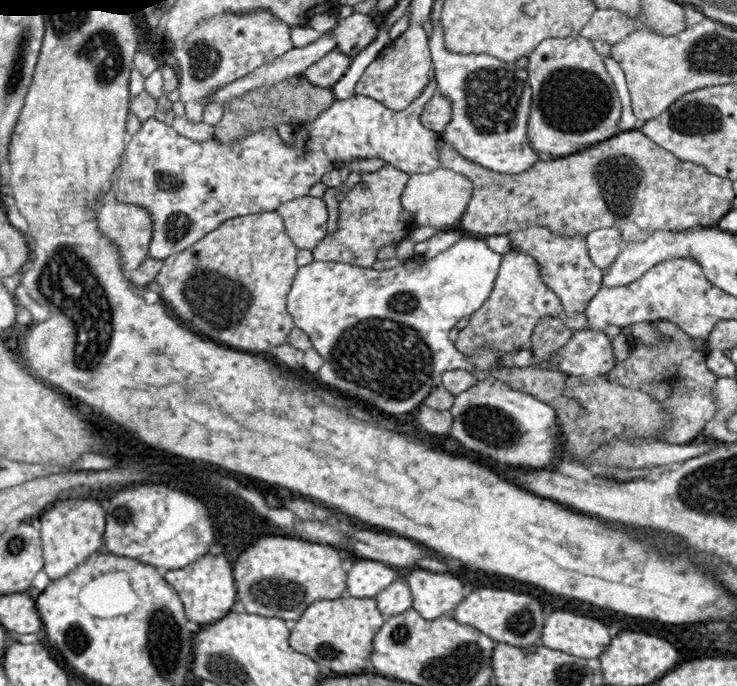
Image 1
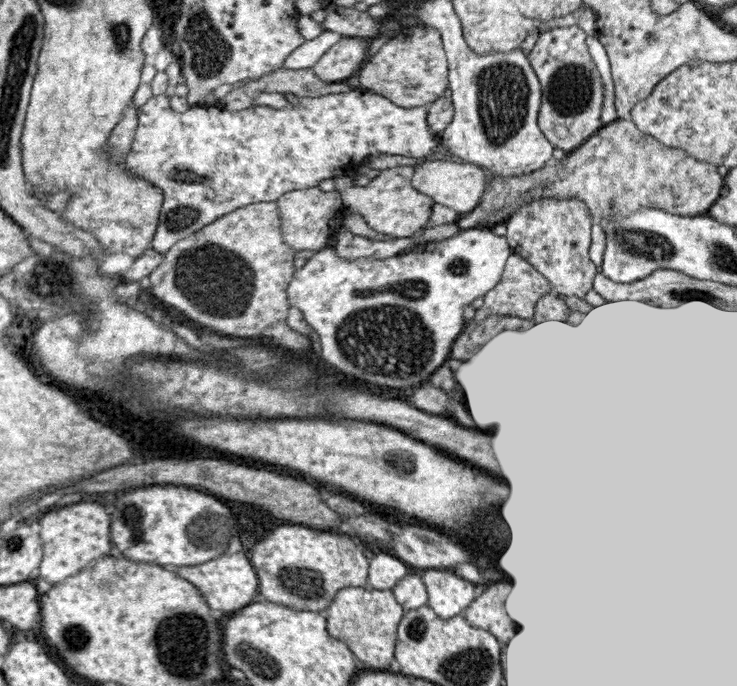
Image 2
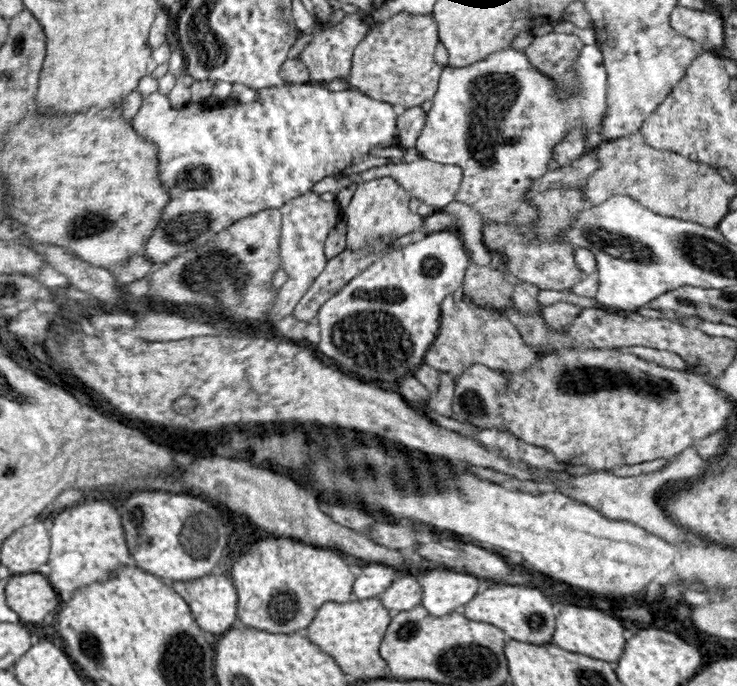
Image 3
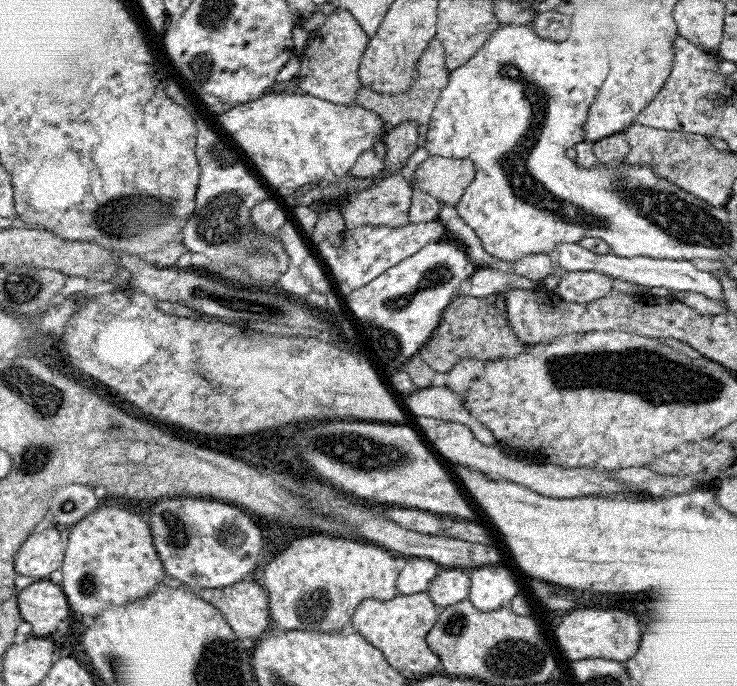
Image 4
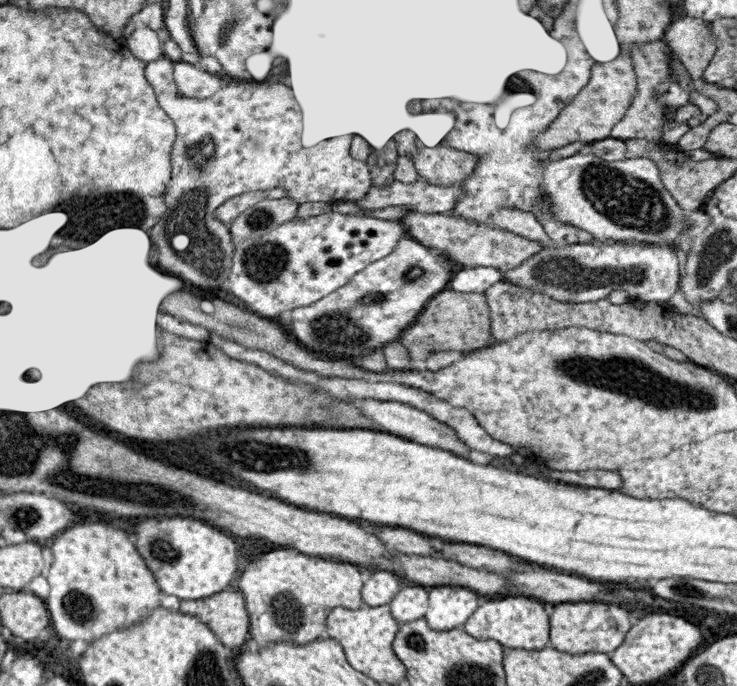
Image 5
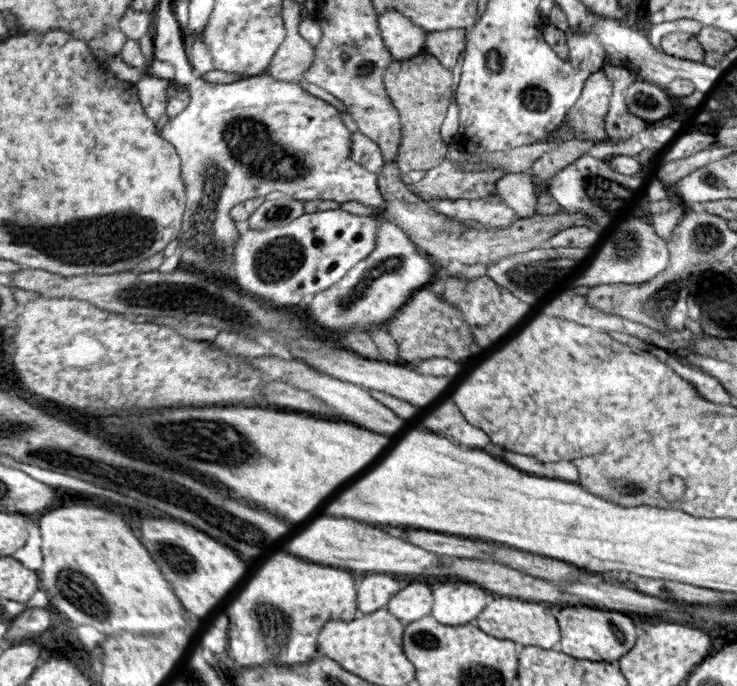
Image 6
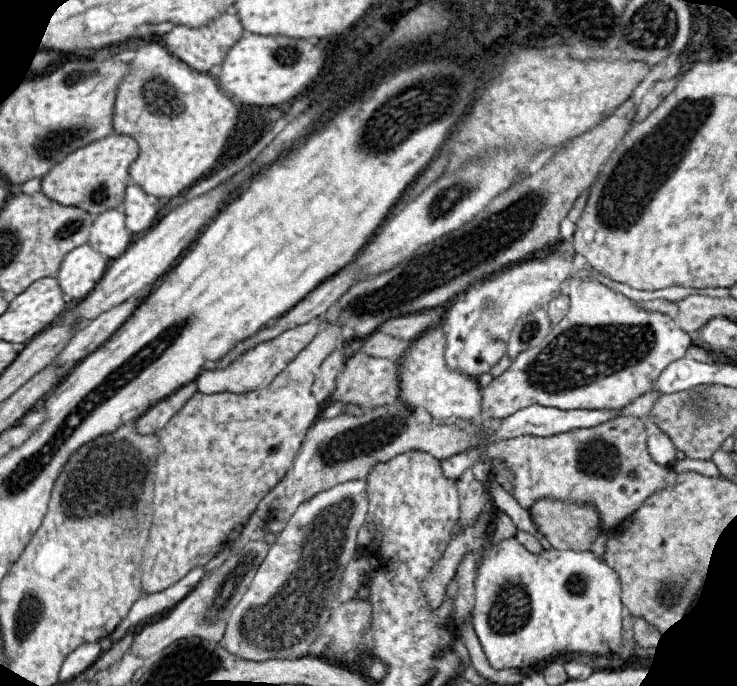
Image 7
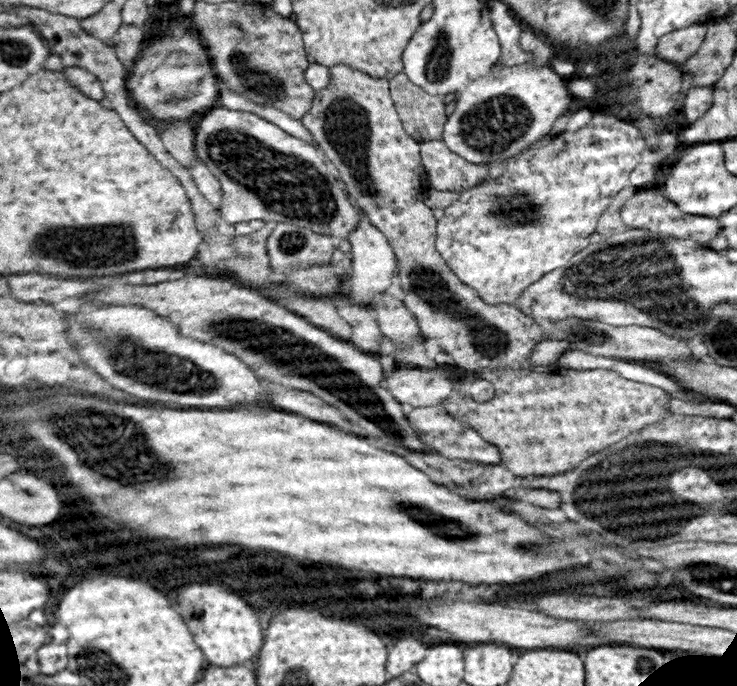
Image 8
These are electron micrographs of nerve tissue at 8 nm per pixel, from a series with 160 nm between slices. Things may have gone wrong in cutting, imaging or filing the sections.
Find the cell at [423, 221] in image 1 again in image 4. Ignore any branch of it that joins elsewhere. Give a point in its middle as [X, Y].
[447, 179]

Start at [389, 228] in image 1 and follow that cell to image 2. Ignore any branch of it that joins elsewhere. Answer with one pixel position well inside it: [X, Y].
[394, 209]

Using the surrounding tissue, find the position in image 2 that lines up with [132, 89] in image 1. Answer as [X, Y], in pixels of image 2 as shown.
[139, 79]

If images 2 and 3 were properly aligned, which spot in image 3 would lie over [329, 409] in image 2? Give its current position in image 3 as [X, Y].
[327, 408]

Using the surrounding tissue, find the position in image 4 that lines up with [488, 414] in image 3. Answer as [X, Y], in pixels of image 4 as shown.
[491, 411]

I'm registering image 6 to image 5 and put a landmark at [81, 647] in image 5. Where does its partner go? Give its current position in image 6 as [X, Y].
[84, 620]

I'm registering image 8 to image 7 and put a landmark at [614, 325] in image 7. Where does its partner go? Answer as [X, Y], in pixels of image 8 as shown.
[234, 179]

